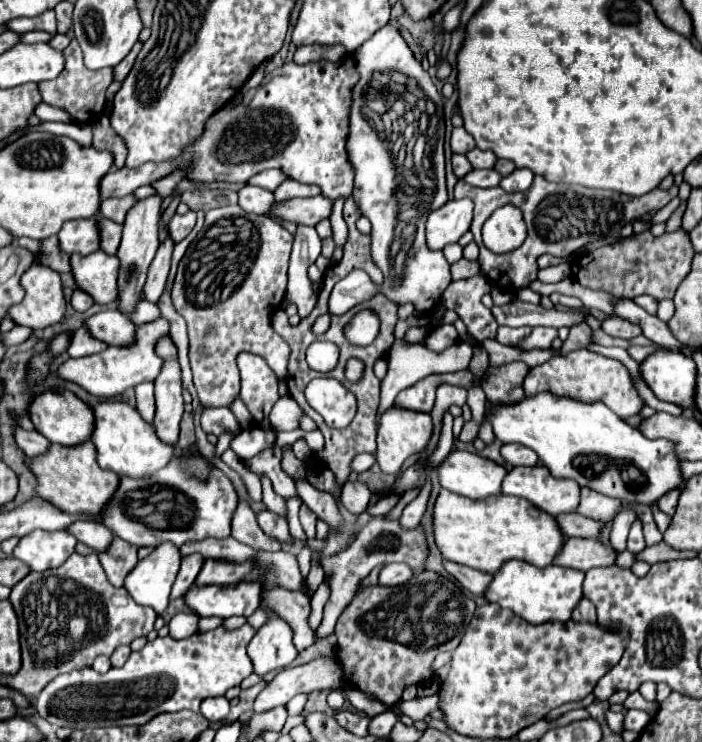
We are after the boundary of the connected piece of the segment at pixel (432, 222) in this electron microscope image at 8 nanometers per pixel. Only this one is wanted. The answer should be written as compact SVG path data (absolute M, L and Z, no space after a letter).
M451 199L441 209L433 211L427 219L427 245L429 249L443 249L449 243L457 243L461 235L469 231L473 221L471 199Z

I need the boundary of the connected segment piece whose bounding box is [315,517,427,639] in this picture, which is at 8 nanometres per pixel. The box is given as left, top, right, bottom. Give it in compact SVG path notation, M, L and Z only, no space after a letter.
M373 517L367 523L367 527L361 529L361 533L357 535L357 539L353 541L351 547L347 547L343 553L339 553L335 557L321 559L321 567L325 571L325 577L329 577L329 601L325 603L323 623L317 629L315 637L323 639L323 637L333 633L339 615L353 601L355 593L361 587L361 581L371 573L371 569L375 565L387 565L387 563L397 561L397 563L407 563L409 567L415 569L415 573L419 573L419 571L423 571L425 557L427 557L427 545L425 545L425 535L419 527L411 529L411 531L403 531L399 521L389 521L385 517Z

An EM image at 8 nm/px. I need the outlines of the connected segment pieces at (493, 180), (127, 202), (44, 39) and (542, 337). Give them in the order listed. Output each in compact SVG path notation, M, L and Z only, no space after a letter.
M487 169L487 171L471 171L463 177L463 181L467 181L469 185L475 187L497 187L501 181L501 175L495 169Z
M127 195L127 197L119 197L119 199L103 199L101 201L101 215L105 219L111 219L111 221L123 225L123 221L127 217L127 211L135 203L137 203L135 195Z
M31 31L21 35L21 41L25 43L49 43L51 39L53 39L53 33L45 33L45 31Z
M535 327L531 331L531 335L527 335L525 339L519 341L519 349L523 351L531 351L531 349L549 349L553 339L557 337L557 329L551 327Z

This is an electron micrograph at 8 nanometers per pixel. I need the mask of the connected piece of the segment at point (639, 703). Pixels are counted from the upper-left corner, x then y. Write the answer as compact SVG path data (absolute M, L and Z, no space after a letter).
M635 691L635 693L631 693L631 695L623 701L623 707L625 707L625 709L643 709L643 711L647 711L647 713L651 715L653 711L657 711L659 703L657 703L657 701L647 703L647 701L641 697L641 693Z

